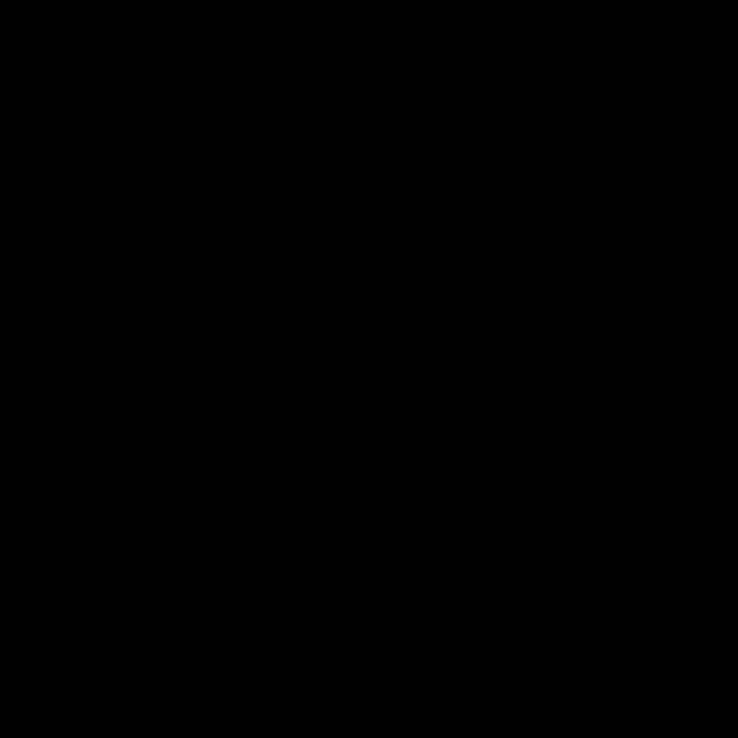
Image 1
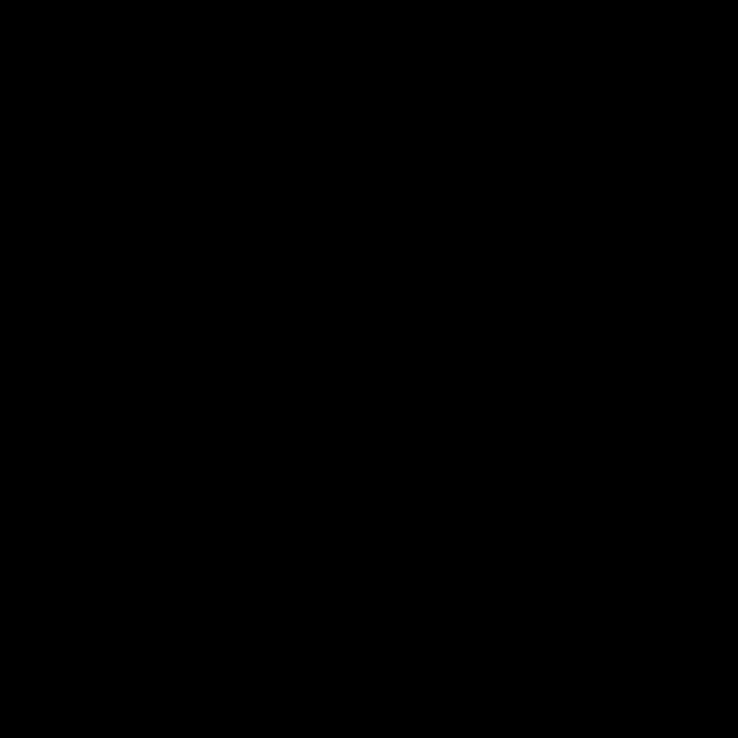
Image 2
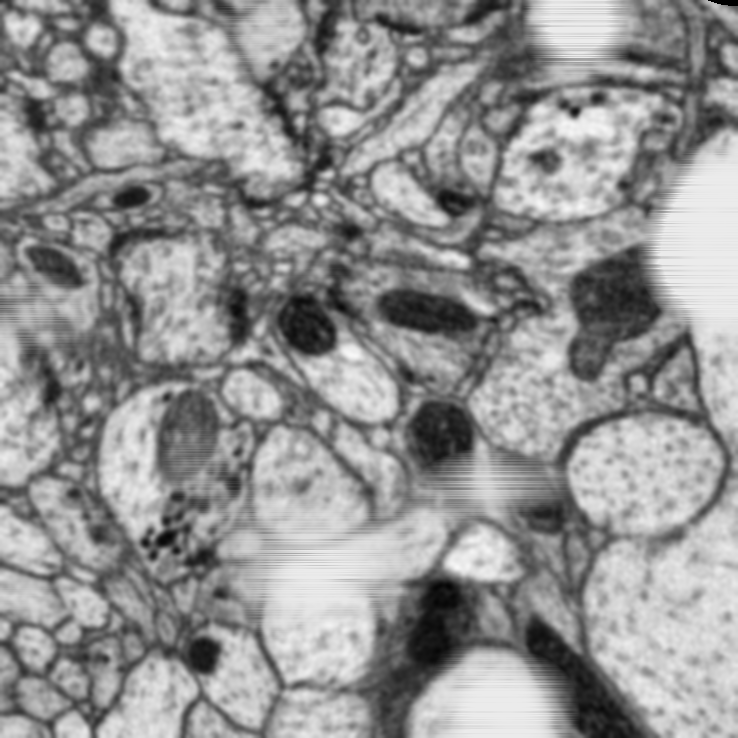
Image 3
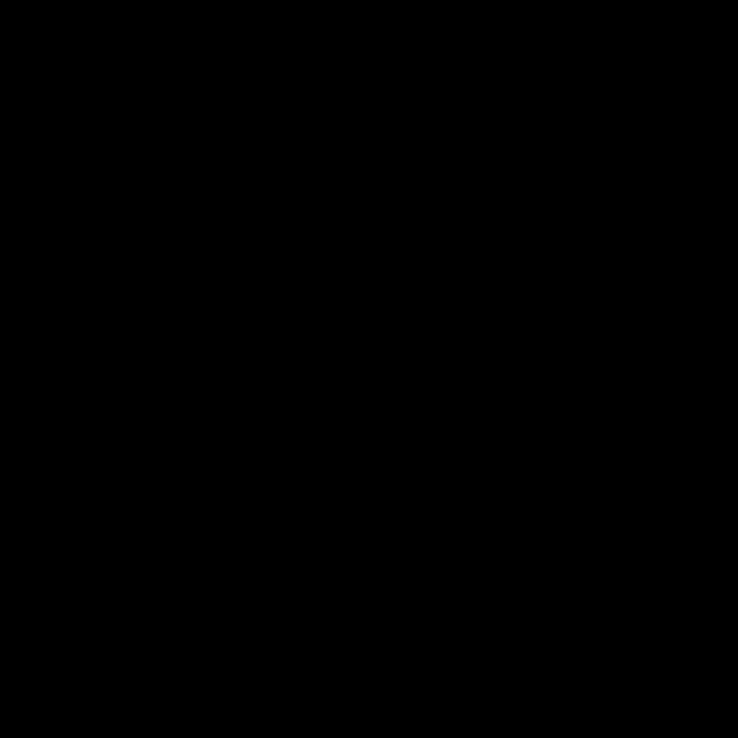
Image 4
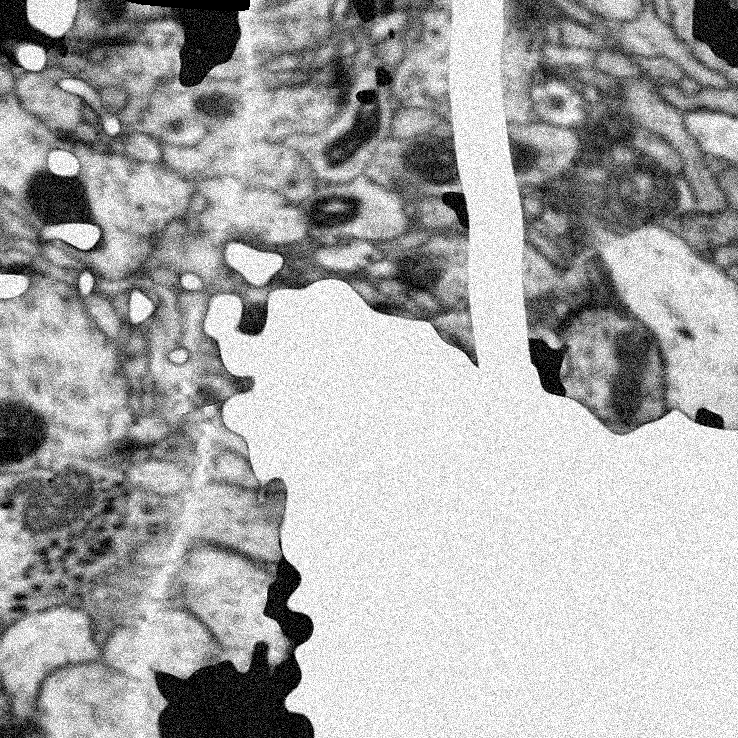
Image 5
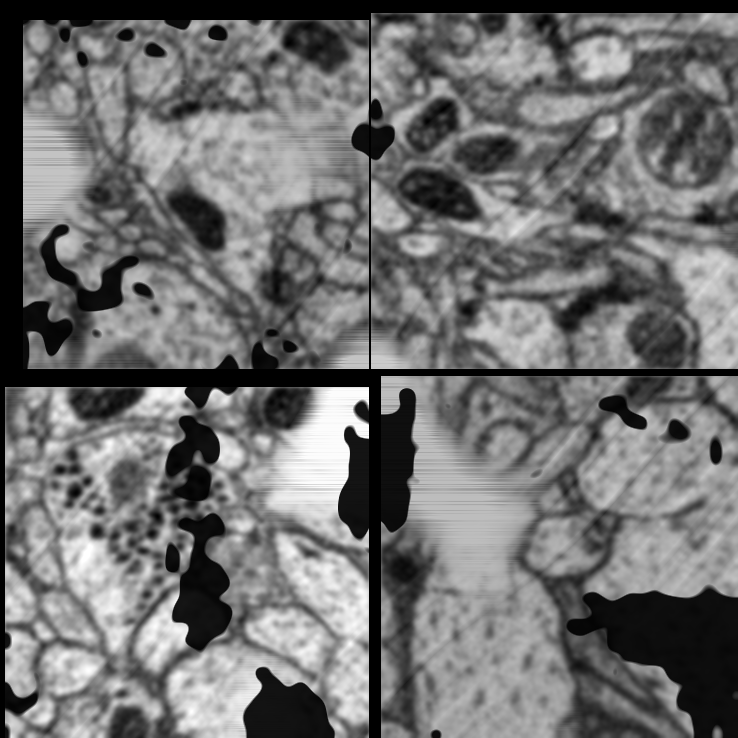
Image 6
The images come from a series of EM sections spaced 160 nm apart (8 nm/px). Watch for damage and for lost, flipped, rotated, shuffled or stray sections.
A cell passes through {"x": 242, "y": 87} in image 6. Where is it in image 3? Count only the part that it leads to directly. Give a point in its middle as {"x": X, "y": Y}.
{"x": 339, "y": 122}

